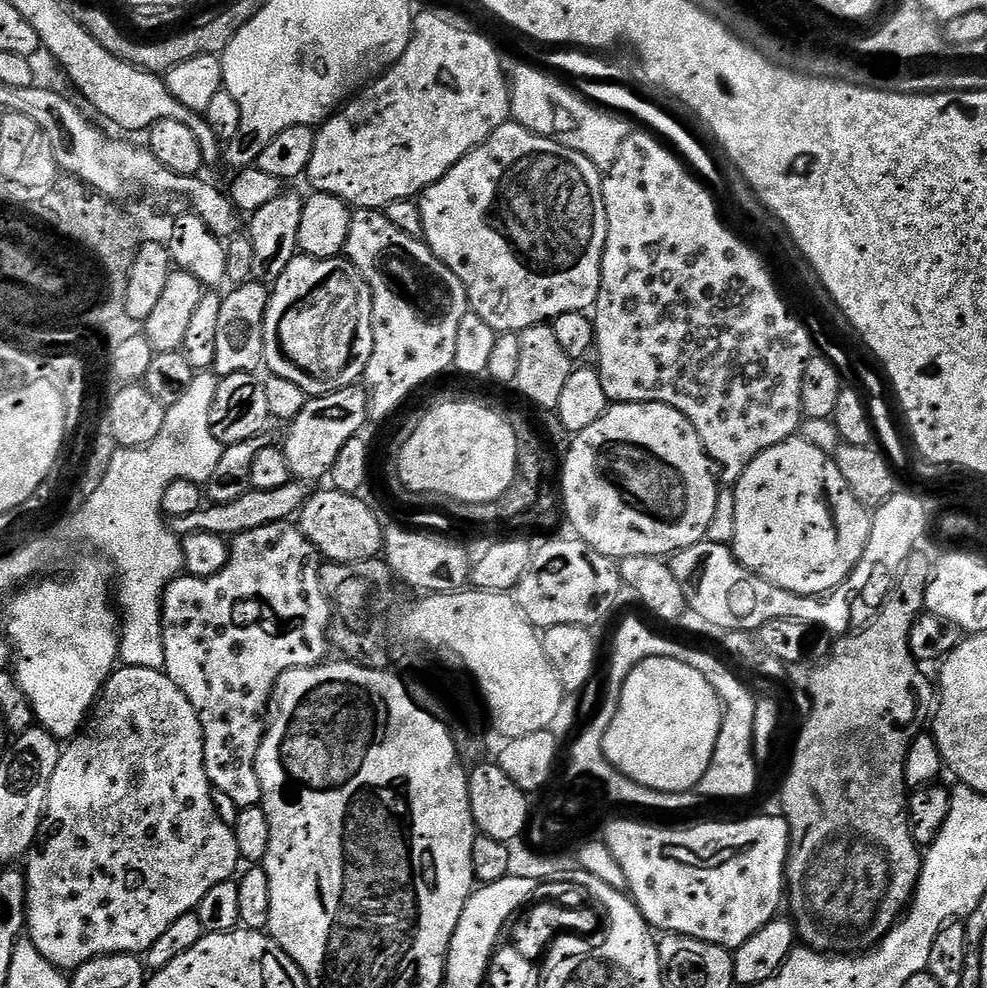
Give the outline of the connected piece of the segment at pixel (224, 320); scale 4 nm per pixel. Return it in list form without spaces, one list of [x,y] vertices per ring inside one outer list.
[[[245,282],[225,295],[218,315],[217,341],[212,368],[223,378],[239,372],[255,373],[264,363],[264,318],[269,289],[260,282]]]

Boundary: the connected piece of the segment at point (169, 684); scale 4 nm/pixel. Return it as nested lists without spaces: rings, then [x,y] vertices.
[[[117,667],[112,677],[104,683],[100,699],[94,705],[94,715],[85,723],[79,735],[60,753],[60,761],[50,778],[39,837],[26,856],[26,936],[32,941],[38,954],[42,954],[42,958],[46,958],[46,962],[50,962],[55,968],[75,970],[96,956],[146,953],[177,918],[182,918],[182,914],[187,912],[197,911],[202,898],[206,898],[206,894],[210,894],[210,890],[214,890],[218,882],[233,879],[242,864],[238,854],[238,842],[232,833],[232,825],[222,822],[214,806],[213,791],[204,765],[202,722],[190,698],[186,698],[184,691],[173,682],[167,671],[159,668]]]

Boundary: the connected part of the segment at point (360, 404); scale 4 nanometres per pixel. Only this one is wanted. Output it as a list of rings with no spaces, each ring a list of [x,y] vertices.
[[[363,387],[340,388],[337,392],[331,392],[325,396],[313,396],[302,406],[302,410],[287,425],[288,433],[284,436],[282,447],[286,454],[286,462],[290,466],[293,477],[300,482],[313,482],[329,475],[342,451],[342,446],[350,442],[350,438],[361,435],[365,430],[364,423],[369,423],[368,394]]]

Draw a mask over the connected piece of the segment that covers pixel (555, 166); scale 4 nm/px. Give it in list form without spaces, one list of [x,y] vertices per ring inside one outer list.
[[[509,122],[498,126],[490,138],[486,138],[470,154],[466,154],[438,182],[424,189],[418,197],[422,210],[422,237],[428,249],[442,261],[462,282],[468,295],[468,306],[476,312],[483,322],[493,328],[497,334],[517,333],[535,324],[546,324],[557,320],[562,314],[571,312],[587,313],[595,305],[600,289],[600,271],[602,270],[602,254],[606,246],[606,206],[602,198],[601,169],[594,166],[590,158],[570,150],[564,144],[551,140],[548,136],[539,136],[526,130],[521,124]]]

